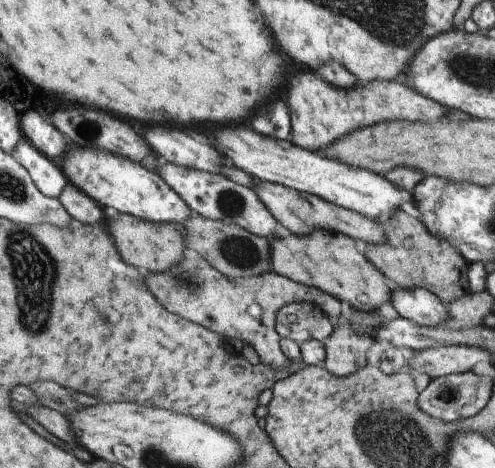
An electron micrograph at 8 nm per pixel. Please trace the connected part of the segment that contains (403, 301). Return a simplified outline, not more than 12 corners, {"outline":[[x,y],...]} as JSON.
{"outline":[[395,286],[389,304],[419,326],[449,320],[445,305],[425,288]]}

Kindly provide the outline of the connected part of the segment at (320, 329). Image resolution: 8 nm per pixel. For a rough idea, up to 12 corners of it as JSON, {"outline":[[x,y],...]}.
{"outline":[[307,302],[276,312],[280,338],[300,345],[331,334],[329,316]]}

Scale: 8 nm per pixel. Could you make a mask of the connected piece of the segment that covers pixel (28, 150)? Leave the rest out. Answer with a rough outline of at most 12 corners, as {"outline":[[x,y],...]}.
{"outline":[[25,138],[11,150],[37,190],[57,199],[68,183],[59,164]]}

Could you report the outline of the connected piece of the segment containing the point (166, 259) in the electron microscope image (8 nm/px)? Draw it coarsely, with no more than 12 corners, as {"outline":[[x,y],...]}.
{"outline":[[118,214],[108,222],[125,264],[157,274],[183,258],[185,230]]}

